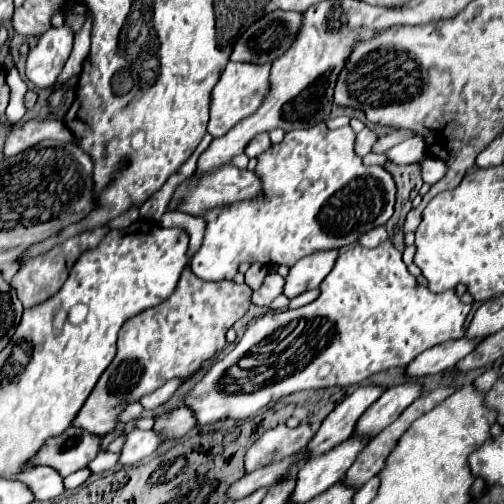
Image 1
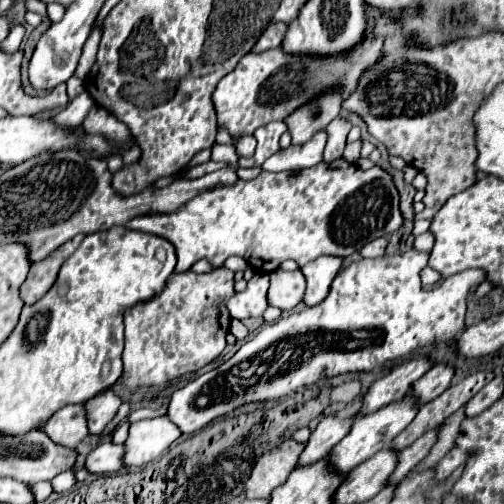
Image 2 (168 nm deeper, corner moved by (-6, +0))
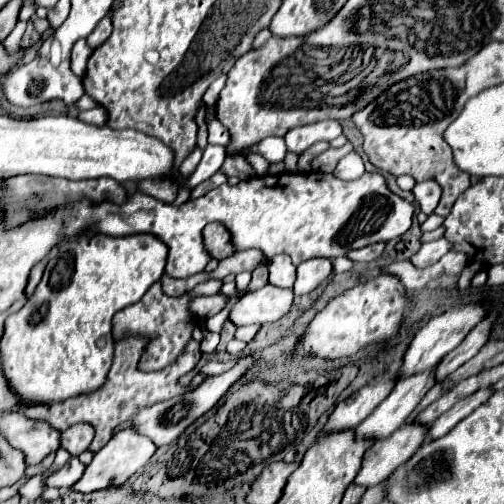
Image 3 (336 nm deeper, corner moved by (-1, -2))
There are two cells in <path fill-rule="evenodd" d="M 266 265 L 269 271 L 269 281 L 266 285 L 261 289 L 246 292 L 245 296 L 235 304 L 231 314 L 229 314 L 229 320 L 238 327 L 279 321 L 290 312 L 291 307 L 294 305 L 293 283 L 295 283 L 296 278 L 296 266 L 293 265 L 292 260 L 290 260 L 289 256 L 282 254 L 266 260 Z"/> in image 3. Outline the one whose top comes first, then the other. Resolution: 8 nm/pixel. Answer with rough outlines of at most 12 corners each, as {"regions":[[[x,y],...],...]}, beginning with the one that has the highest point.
{"regions":[[[289,256],[266,260],[272,285],[293,288],[296,266]],[[267,282],[231,310],[238,327],[279,321],[293,291]]]}

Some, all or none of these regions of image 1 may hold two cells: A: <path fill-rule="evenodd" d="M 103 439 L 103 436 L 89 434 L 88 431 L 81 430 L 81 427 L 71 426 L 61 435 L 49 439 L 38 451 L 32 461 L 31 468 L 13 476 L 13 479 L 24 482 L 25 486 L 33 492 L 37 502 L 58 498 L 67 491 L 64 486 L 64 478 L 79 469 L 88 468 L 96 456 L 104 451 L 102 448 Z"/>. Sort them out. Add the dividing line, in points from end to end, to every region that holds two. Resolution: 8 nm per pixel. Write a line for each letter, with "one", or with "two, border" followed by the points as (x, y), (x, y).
A: two, border (31, 466), (39, 464), (49, 465), (64, 477)

